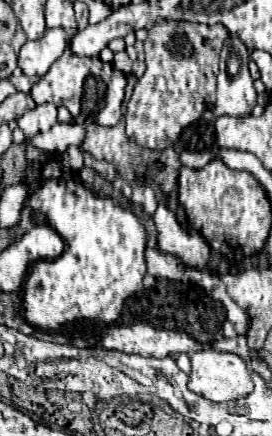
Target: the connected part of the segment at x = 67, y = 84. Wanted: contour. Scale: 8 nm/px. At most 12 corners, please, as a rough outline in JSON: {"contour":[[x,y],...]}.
{"contour":[[71,49],[31,87],[35,103],[51,101],[81,111],[83,81],[101,78],[99,57],[81,58]]}

